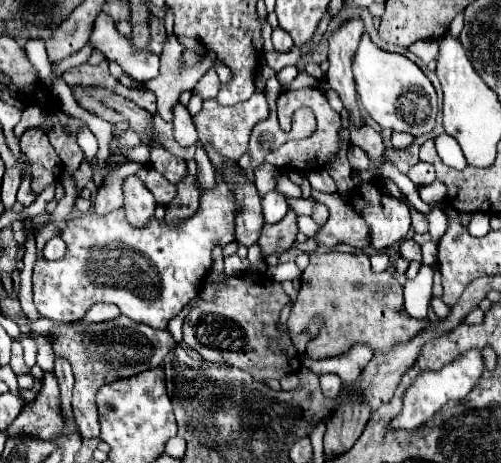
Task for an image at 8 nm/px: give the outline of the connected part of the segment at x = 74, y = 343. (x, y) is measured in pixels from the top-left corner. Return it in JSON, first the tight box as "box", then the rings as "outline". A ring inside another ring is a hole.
{"box":[53,315,175,439],"outline":[[[125,315],[103,323],[83,323],[75,321],[69,325],[53,327],[53,353],[55,357],[65,357],[71,363],[75,375],[73,387],[73,415],[83,439],[99,437],[99,417],[95,407],[95,393],[101,385],[113,383],[121,377],[131,377],[149,367],[163,365],[163,357],[175,347],[175,339],[167,331],[135,323]]]}

